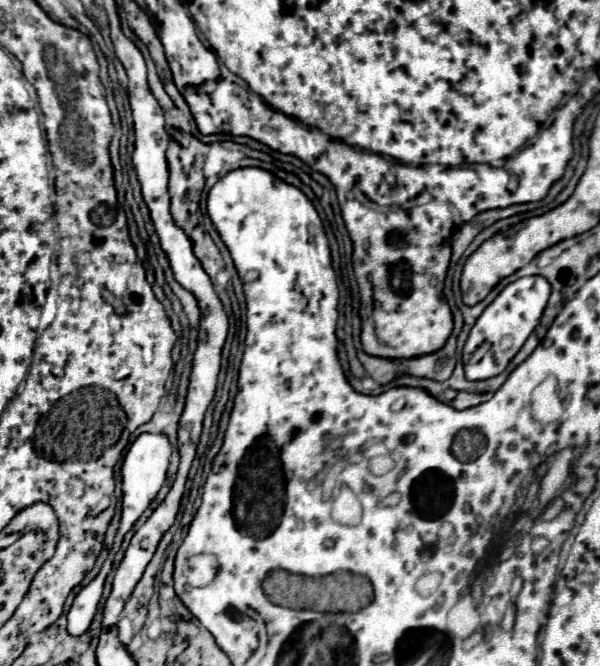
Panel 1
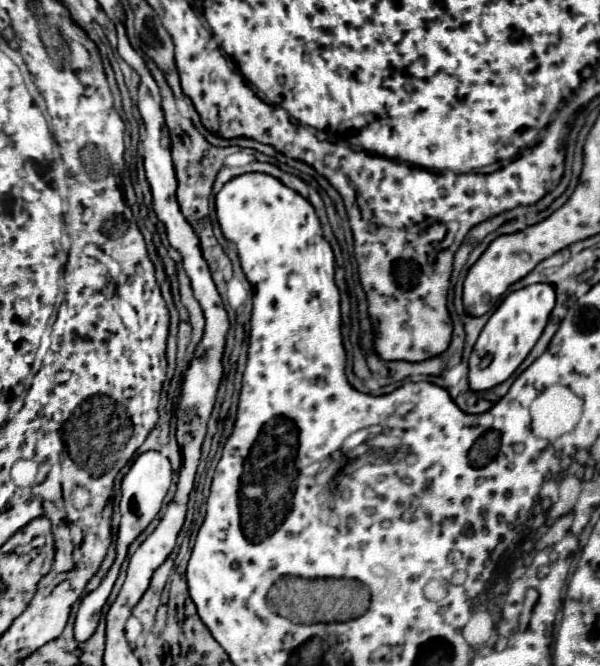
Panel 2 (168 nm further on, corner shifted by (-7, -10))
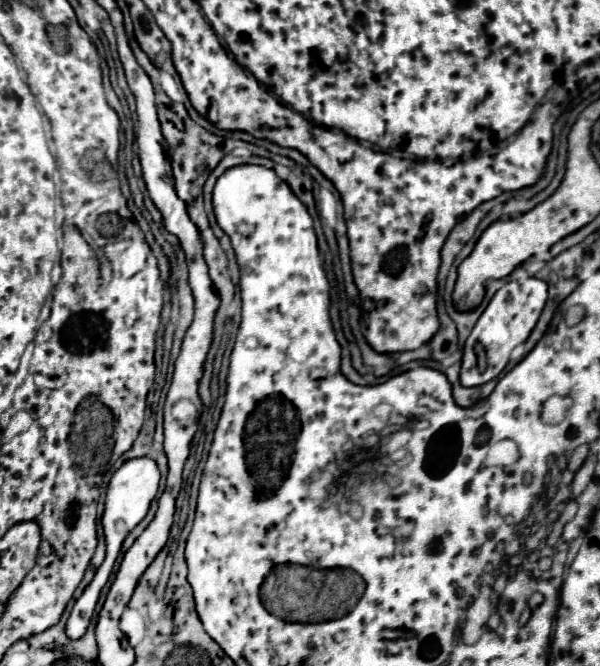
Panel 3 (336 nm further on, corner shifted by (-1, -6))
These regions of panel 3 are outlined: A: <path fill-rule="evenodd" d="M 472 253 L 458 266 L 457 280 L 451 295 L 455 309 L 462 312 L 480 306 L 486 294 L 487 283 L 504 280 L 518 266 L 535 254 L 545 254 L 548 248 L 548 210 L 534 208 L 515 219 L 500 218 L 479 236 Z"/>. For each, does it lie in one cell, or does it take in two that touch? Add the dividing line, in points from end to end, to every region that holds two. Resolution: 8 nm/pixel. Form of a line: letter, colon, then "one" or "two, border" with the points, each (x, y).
A: one

